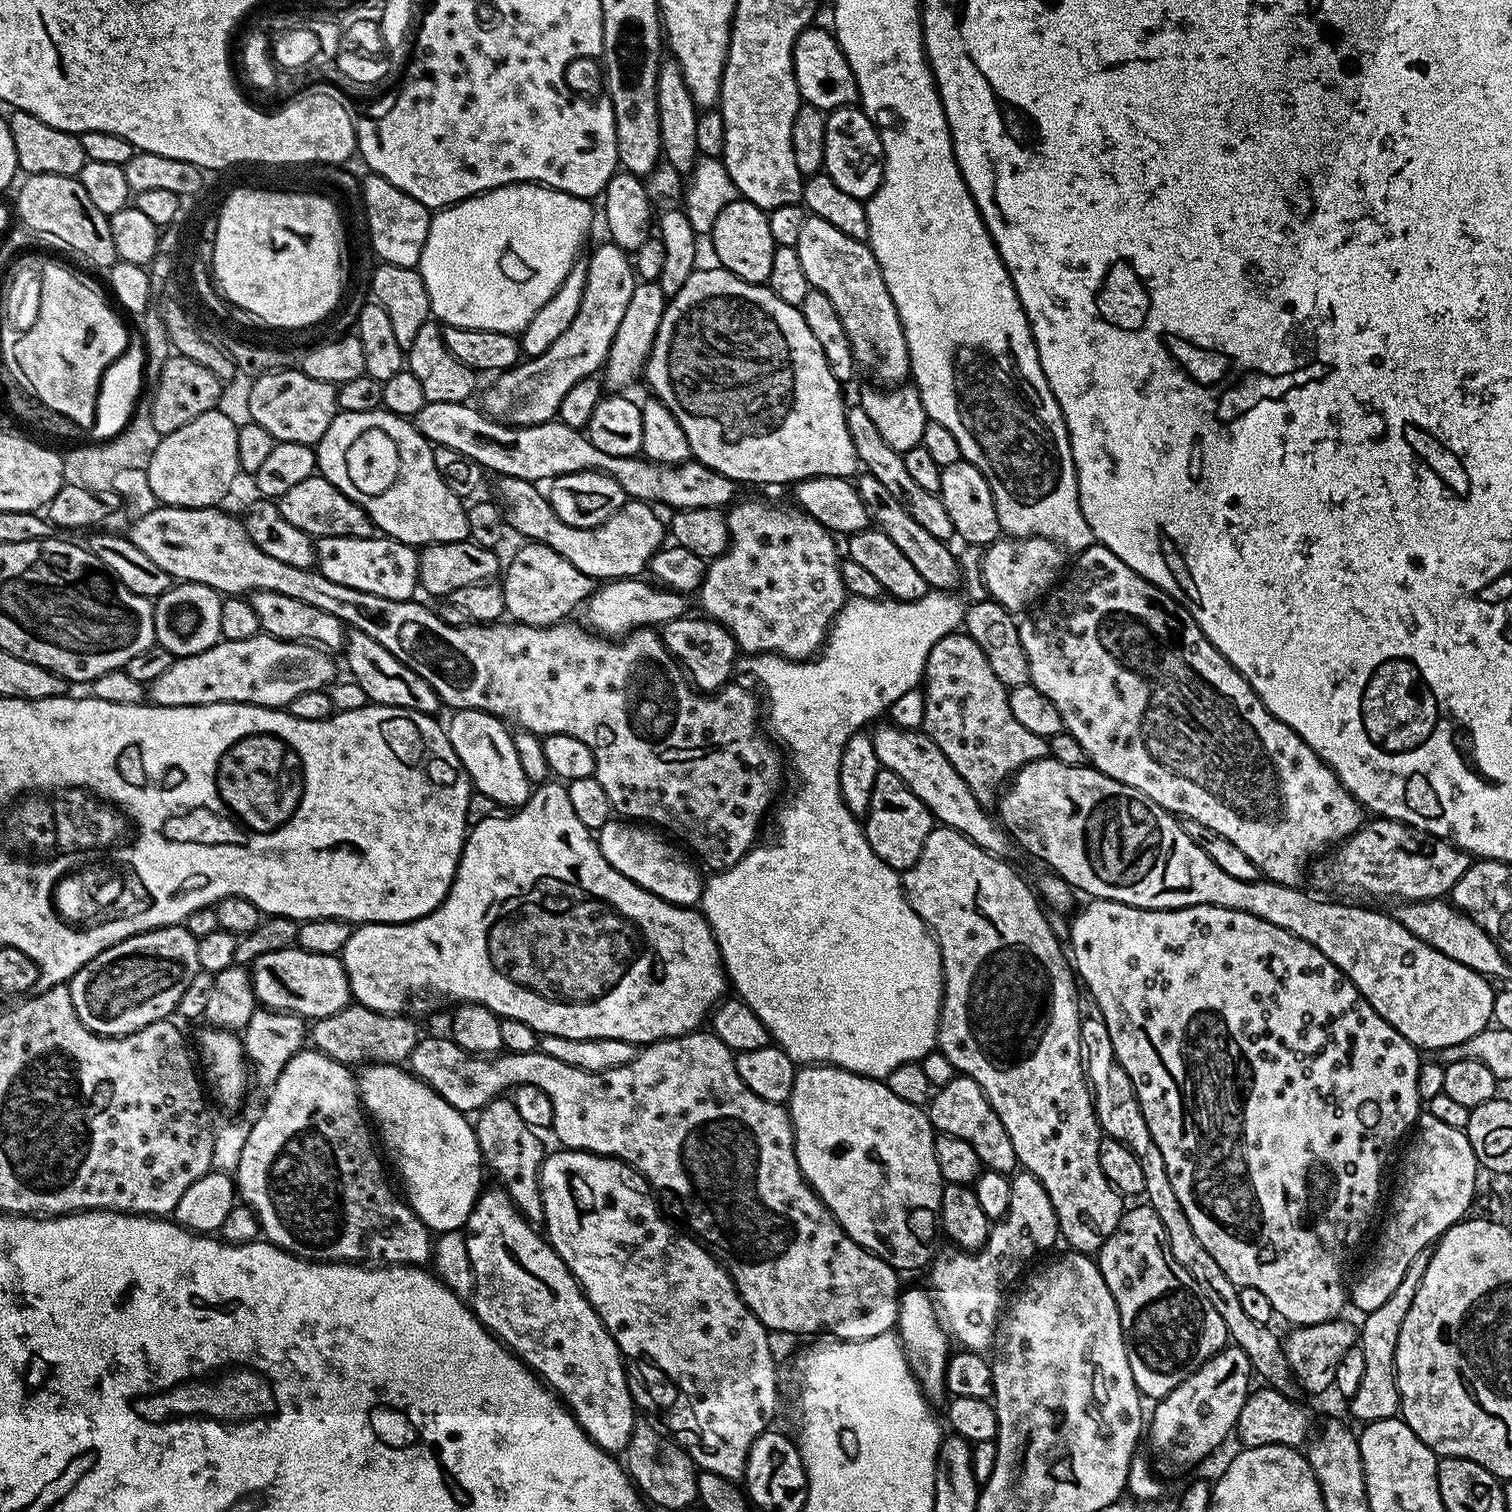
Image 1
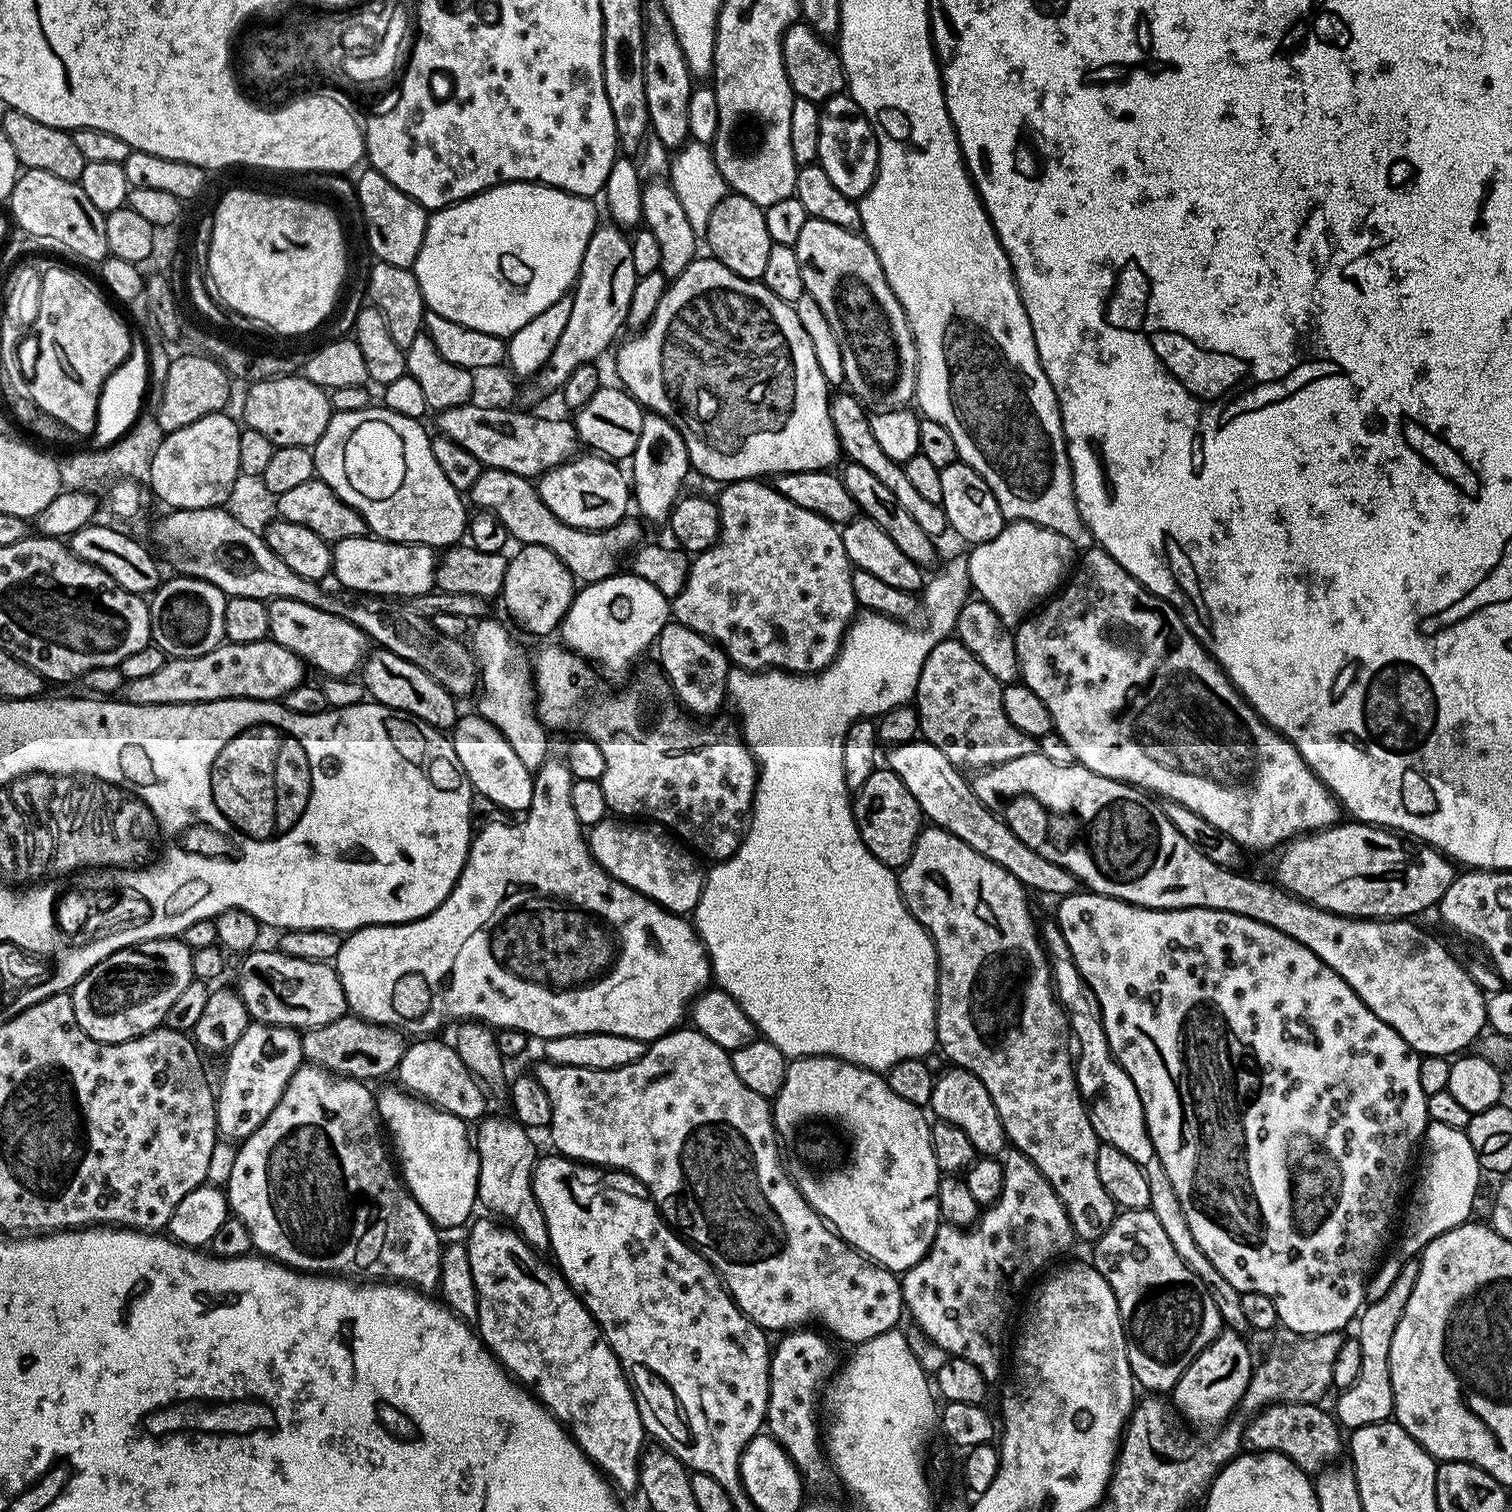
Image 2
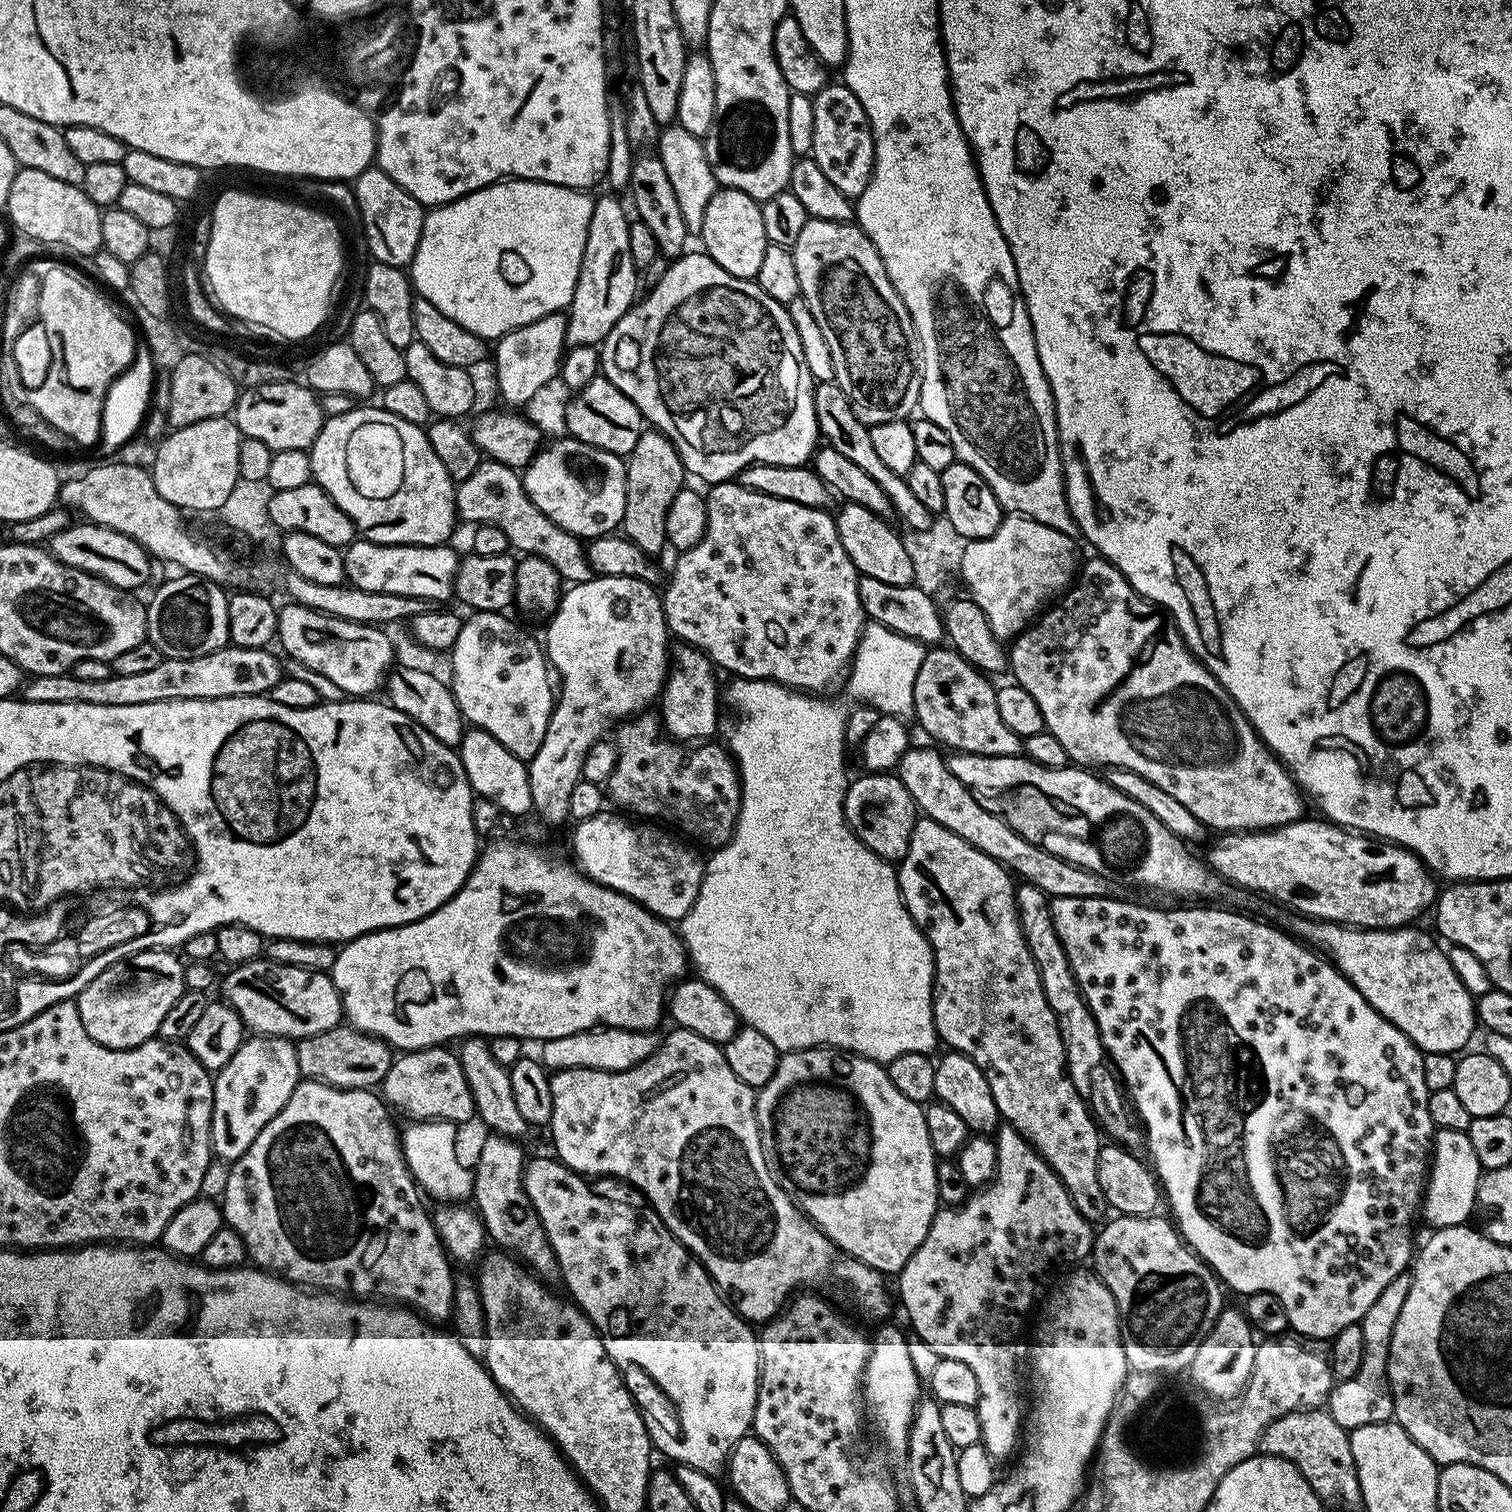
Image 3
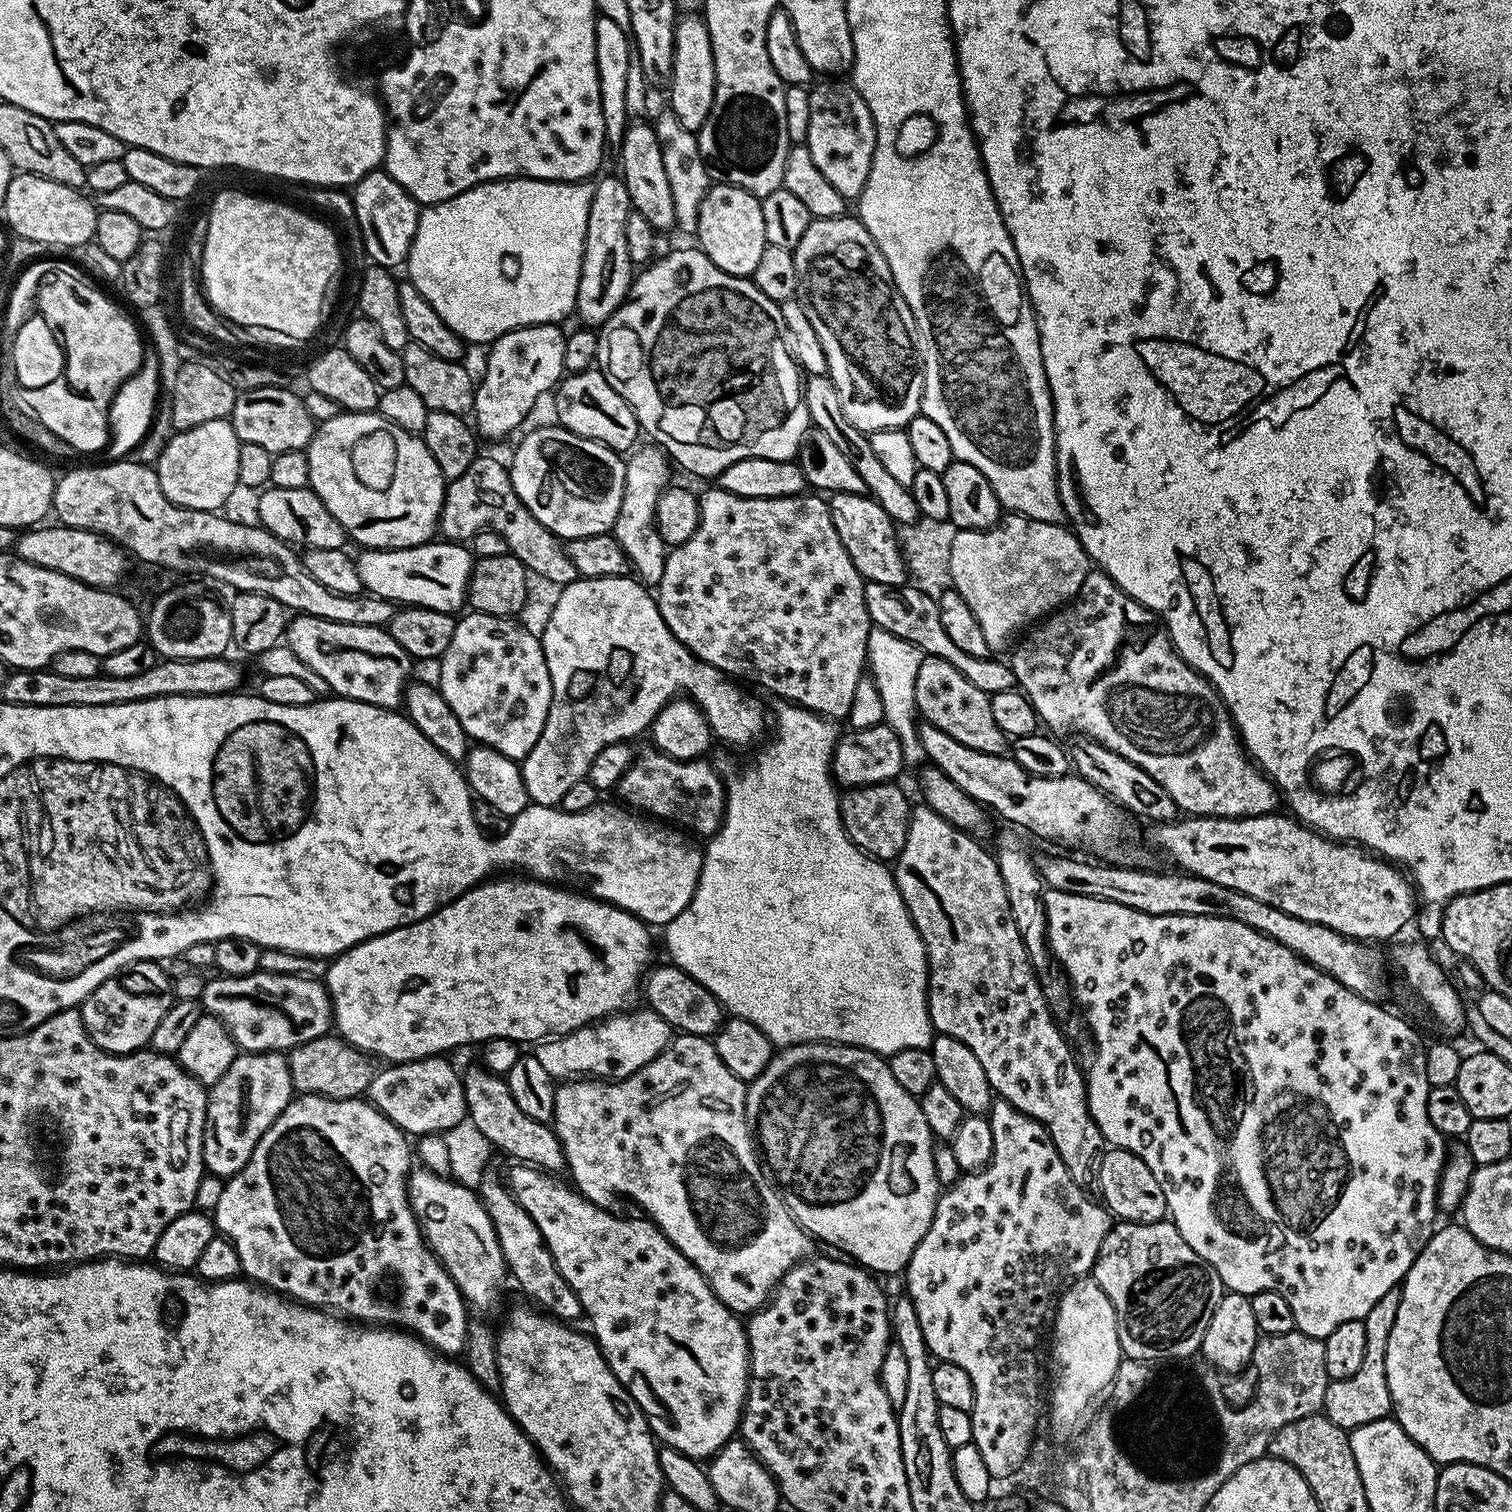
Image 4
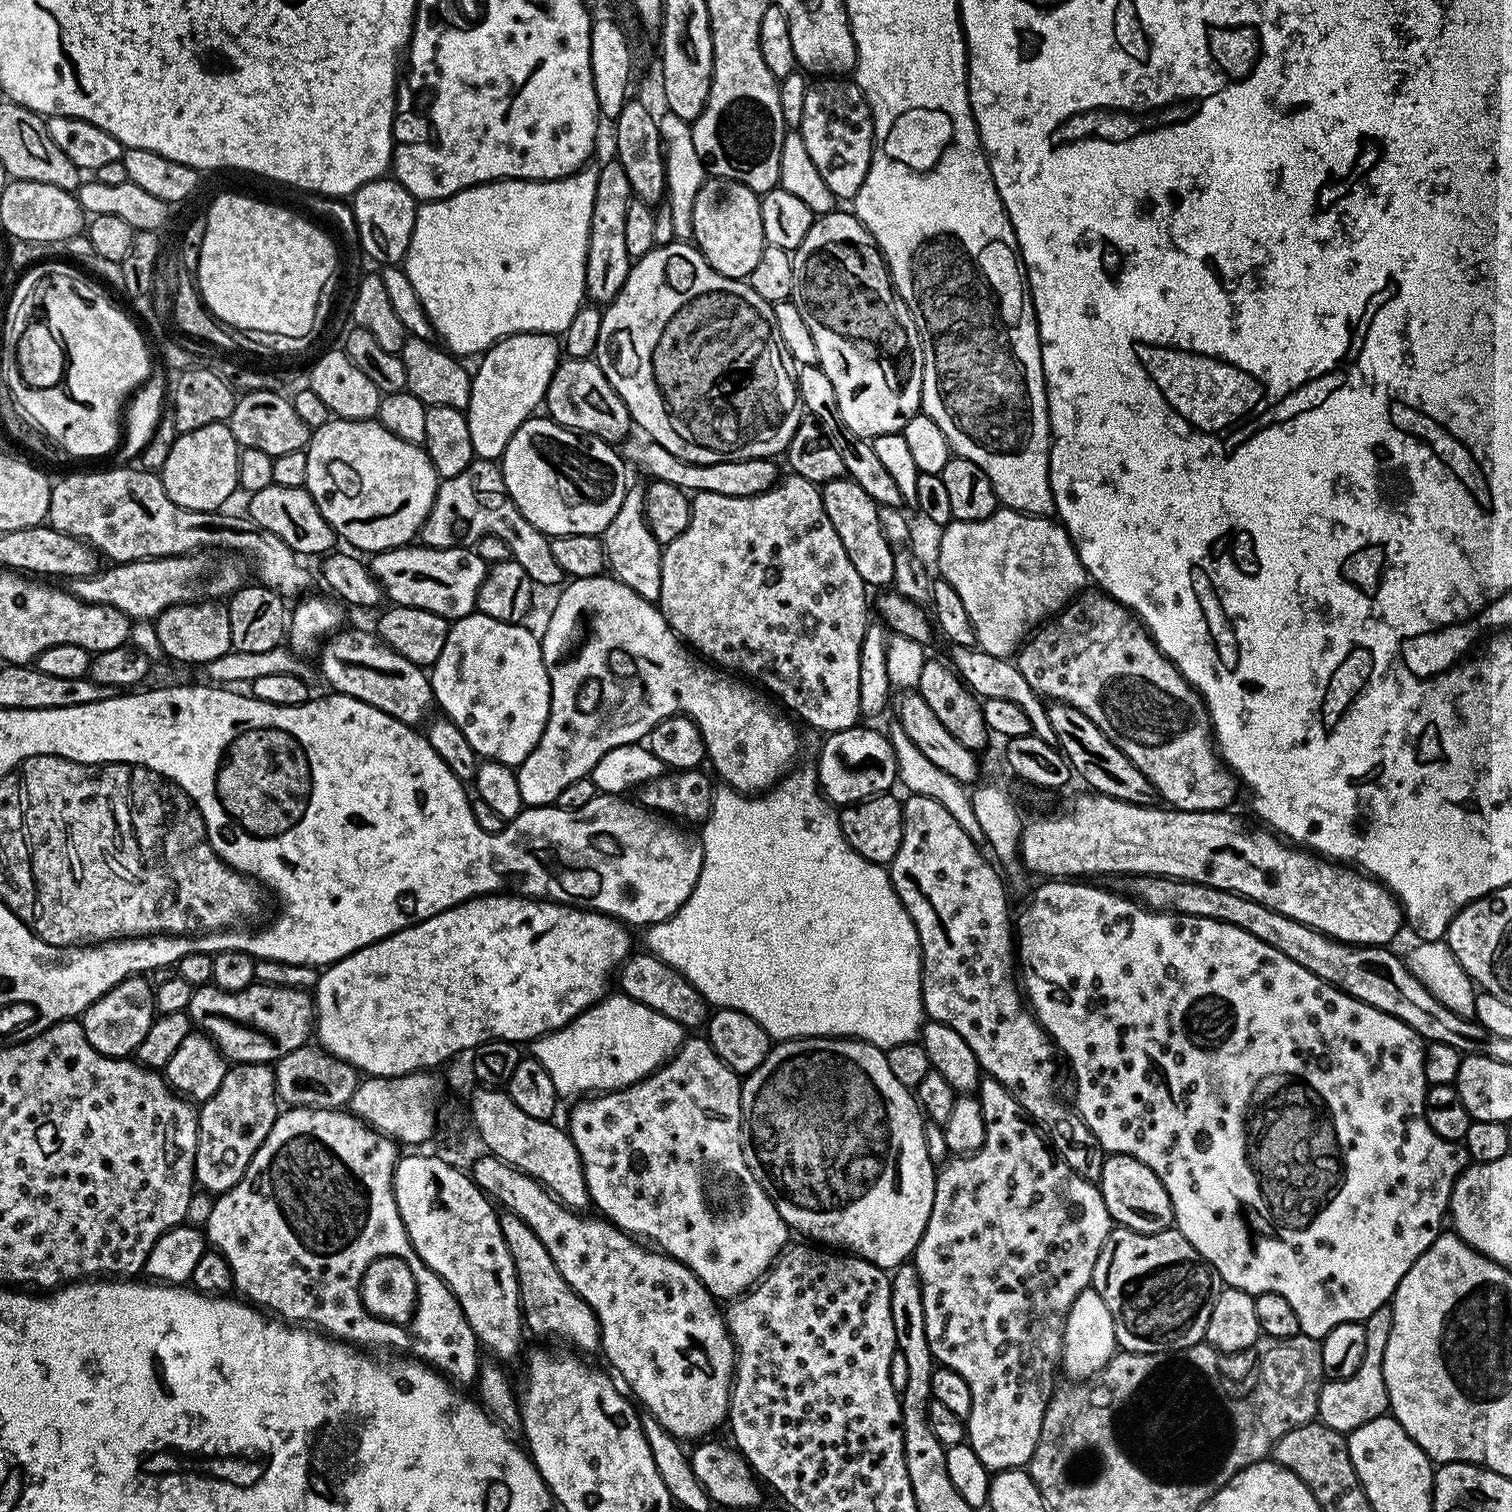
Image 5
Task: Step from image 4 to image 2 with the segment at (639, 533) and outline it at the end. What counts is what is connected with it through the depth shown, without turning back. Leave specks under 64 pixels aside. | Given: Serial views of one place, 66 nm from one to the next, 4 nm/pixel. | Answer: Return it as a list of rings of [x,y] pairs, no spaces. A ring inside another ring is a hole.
[[[655,414],[645,415],[642,422],[642,434],[638,434],[638,446],[634,446],[630,457],[630,465],[632,464],[632,472],[630,468],[630,488],[634,493],[634,508],[641,512],[639,515],[645,521],[649,520],[652,524],[663,525],[667,521],[668,516],[672,512],[673,506],[676,505],[678,497],[681,495],[680,487],[684,484],[684,479],[690,473],[690,465],[688,463],[688,451],[686,450],[686,442],[682,442],[682,434],[678,434],[678,430],[666,418]]]

